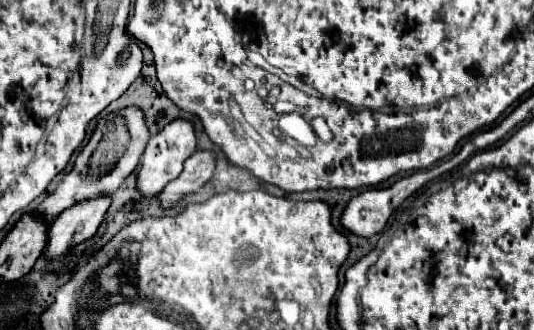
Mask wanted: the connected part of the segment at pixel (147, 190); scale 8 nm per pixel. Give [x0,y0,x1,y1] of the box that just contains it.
[138,118,196,196]

